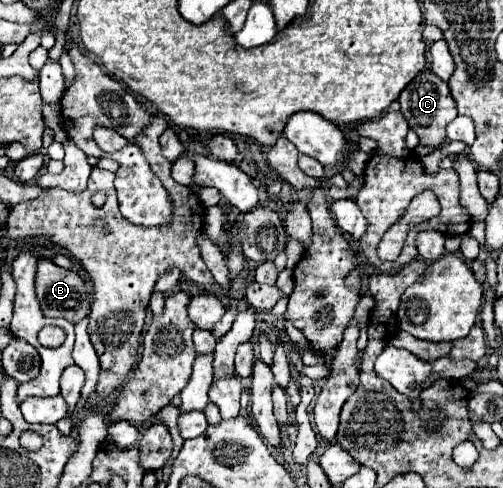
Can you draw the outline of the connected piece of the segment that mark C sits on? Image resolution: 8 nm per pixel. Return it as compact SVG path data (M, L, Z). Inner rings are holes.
M422 70L400 94L398 98L402 106L402 114L408 120L408 126L418 134L420 146L440 148L446 142L446 126L458 116L456 102L450 94L448 84L442 78L436 78L432 70Z

